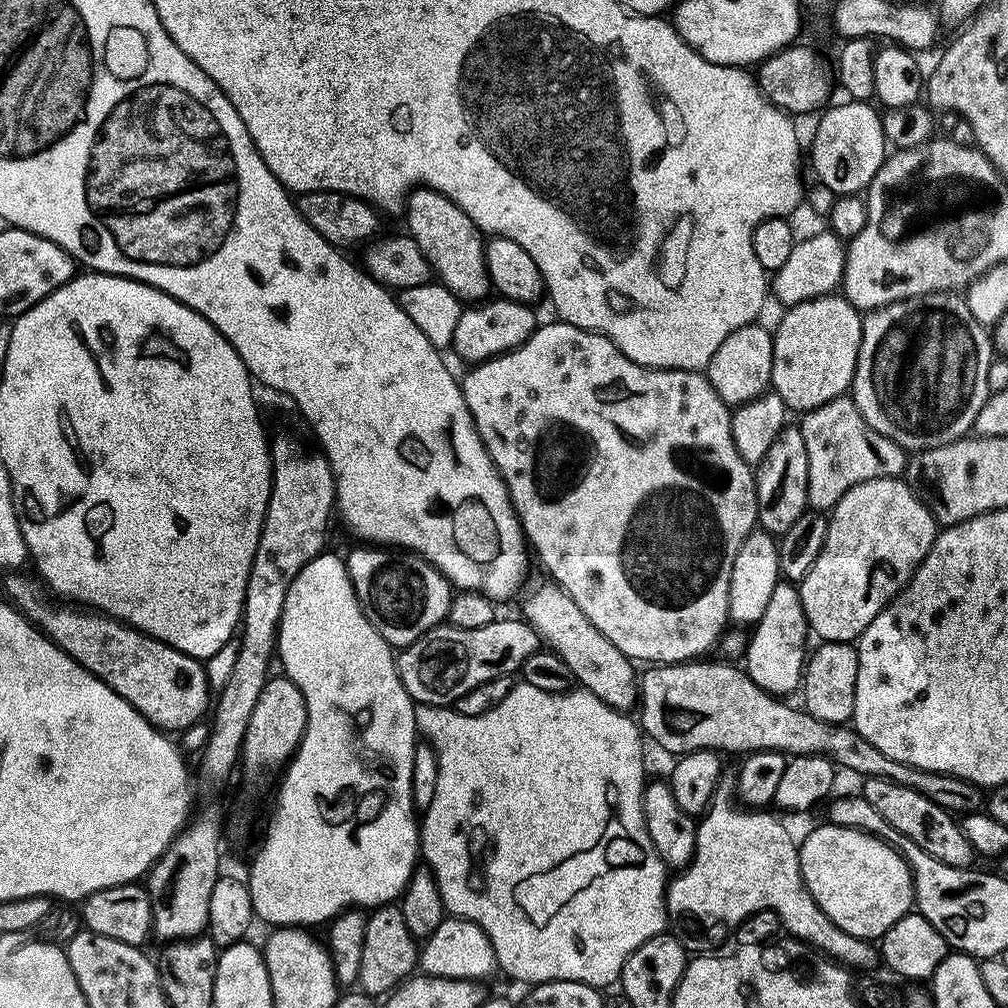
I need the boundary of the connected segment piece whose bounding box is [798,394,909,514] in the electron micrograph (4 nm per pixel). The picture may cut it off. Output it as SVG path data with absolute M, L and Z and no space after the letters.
M851 395L826 402L826 406L807 413L801 420L804 421L799 421L798 427L802 438L806 438L806 454L810 454L808 506L813 512L831 513L854 486L871 480L895 480L908 471L905 449L871 428Z

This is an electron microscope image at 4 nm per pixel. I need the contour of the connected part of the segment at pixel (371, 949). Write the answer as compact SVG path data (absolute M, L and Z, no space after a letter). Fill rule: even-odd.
M385 906L373 911L368 918L364 952L358 958L361 991L373 998L389 995L413 975L419 965L419 953L418 942L408 931L399 907Z

